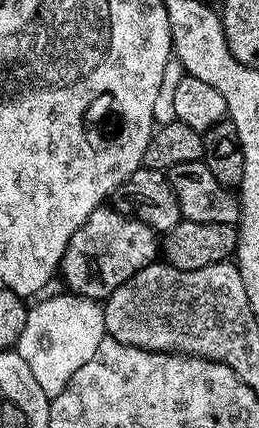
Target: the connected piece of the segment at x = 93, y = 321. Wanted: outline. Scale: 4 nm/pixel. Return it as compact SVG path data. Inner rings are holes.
M70 292L58 294L44 302L36 301L34 305L27 311L25 328L19 337L17 349L28 362L33 377L52 399L67 387L69 380L73 380L77 368L89 364L89 360L93 360L99 351L107 333L103 308L98 301Z

